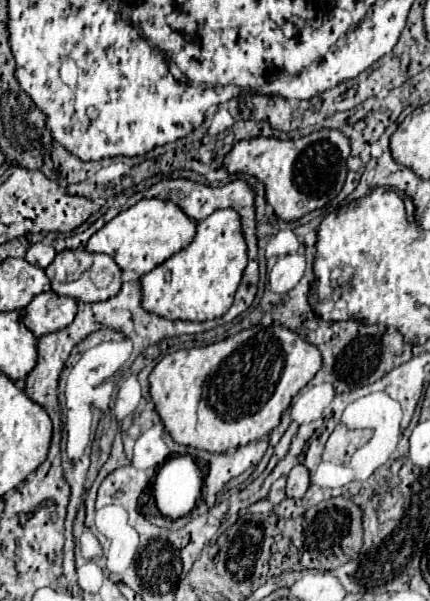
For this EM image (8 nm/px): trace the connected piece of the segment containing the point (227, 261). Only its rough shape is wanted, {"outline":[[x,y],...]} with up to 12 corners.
{"outline":[[236,210],[198,222],[188,248],[142,276],[142,306],[220,318],[248,246]]}

